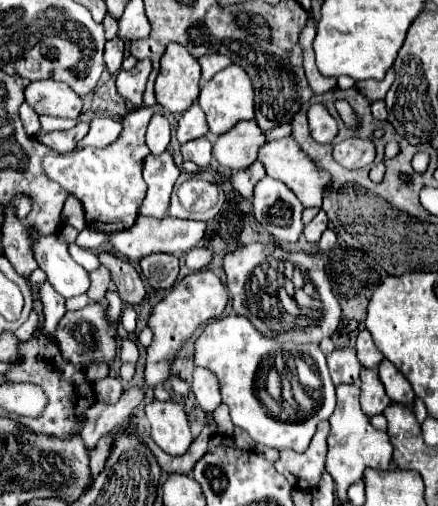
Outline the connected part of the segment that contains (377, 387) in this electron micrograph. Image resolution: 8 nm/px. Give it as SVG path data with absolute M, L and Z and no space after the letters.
M363 369L361 371L361 409L367 417L379 415L385 411L385 407L391 403L387 397L383 383L379 381L375 369Z

